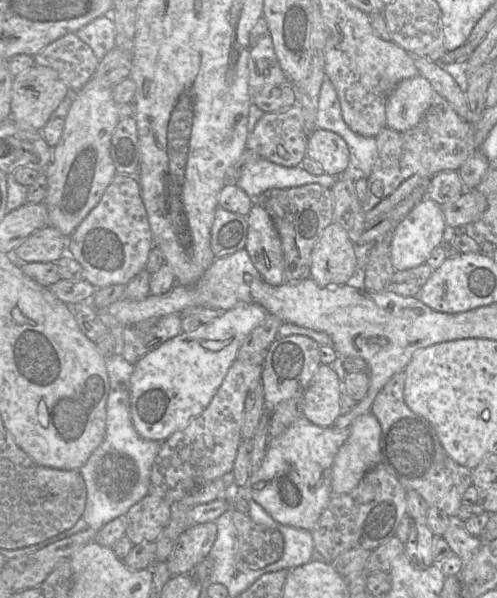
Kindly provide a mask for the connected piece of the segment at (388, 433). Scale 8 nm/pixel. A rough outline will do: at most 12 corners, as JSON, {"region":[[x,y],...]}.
{"region":[[406,373],[377,394],[381,462],[457,518],[472,469],[404,401]]}

